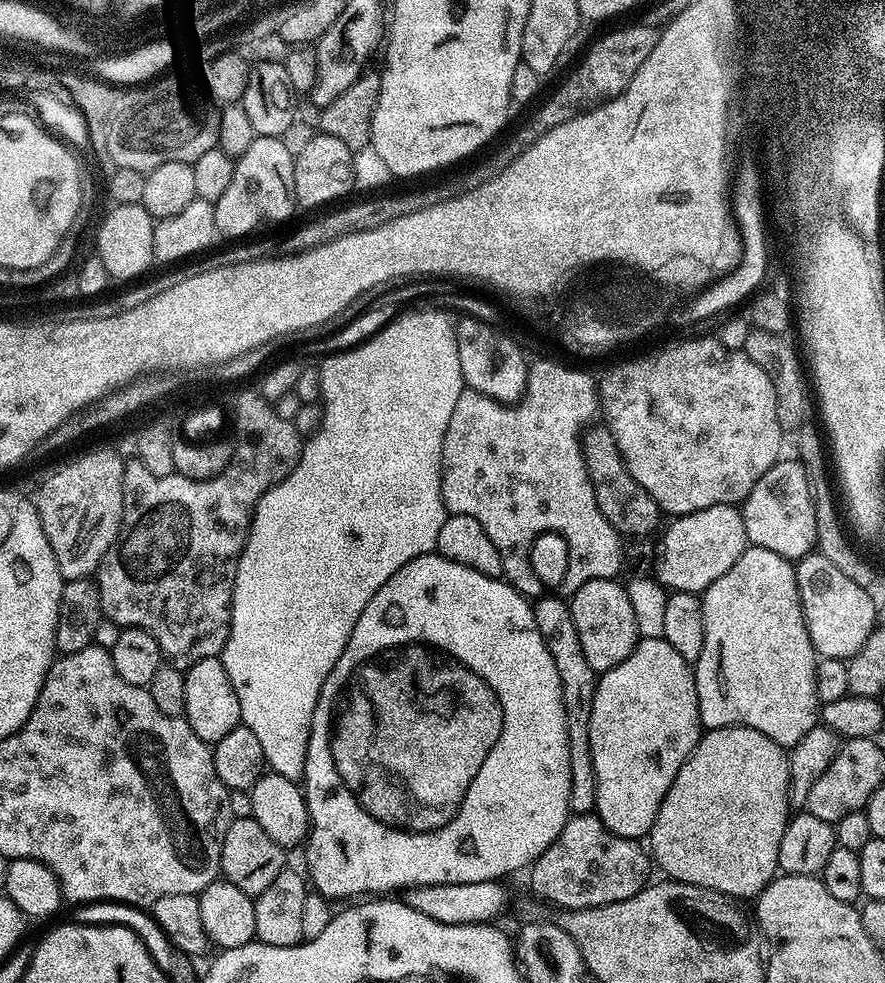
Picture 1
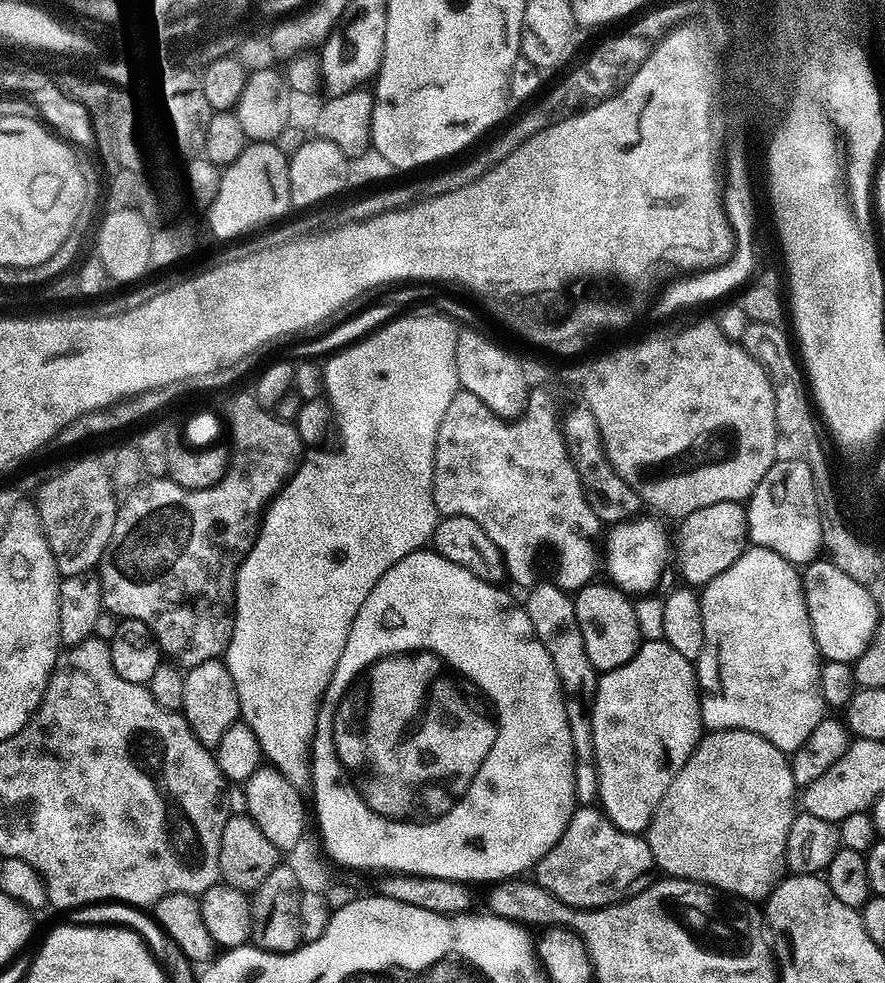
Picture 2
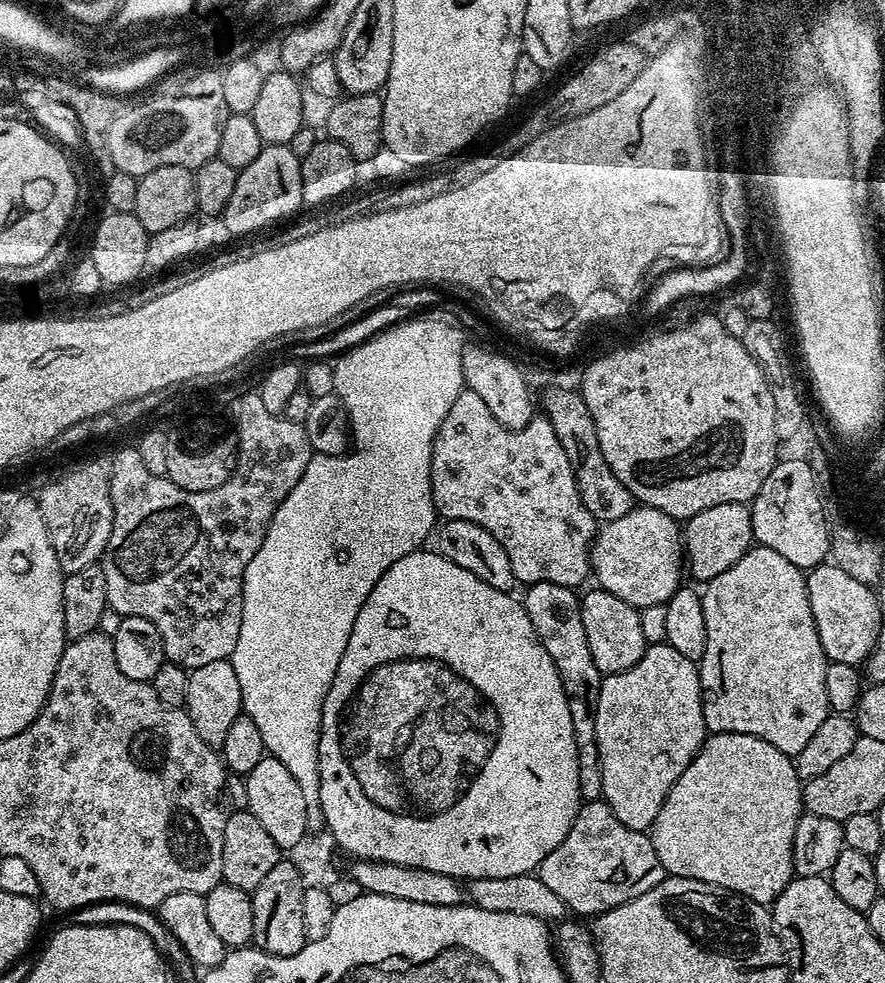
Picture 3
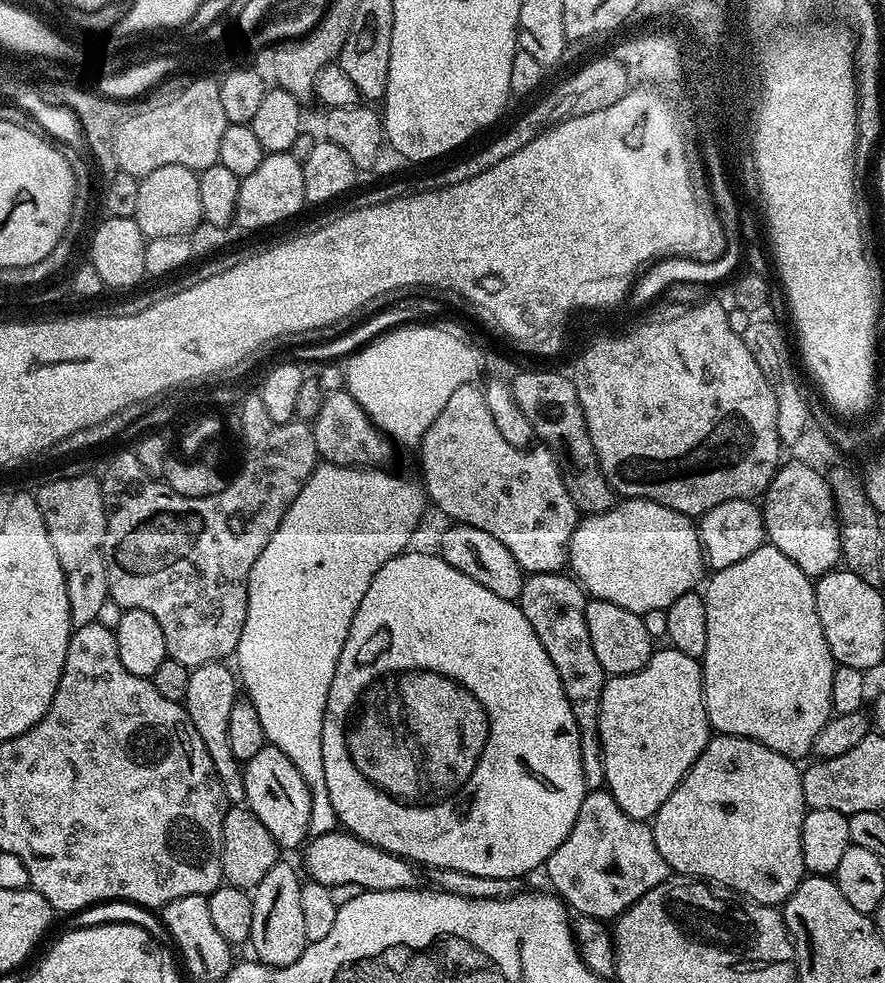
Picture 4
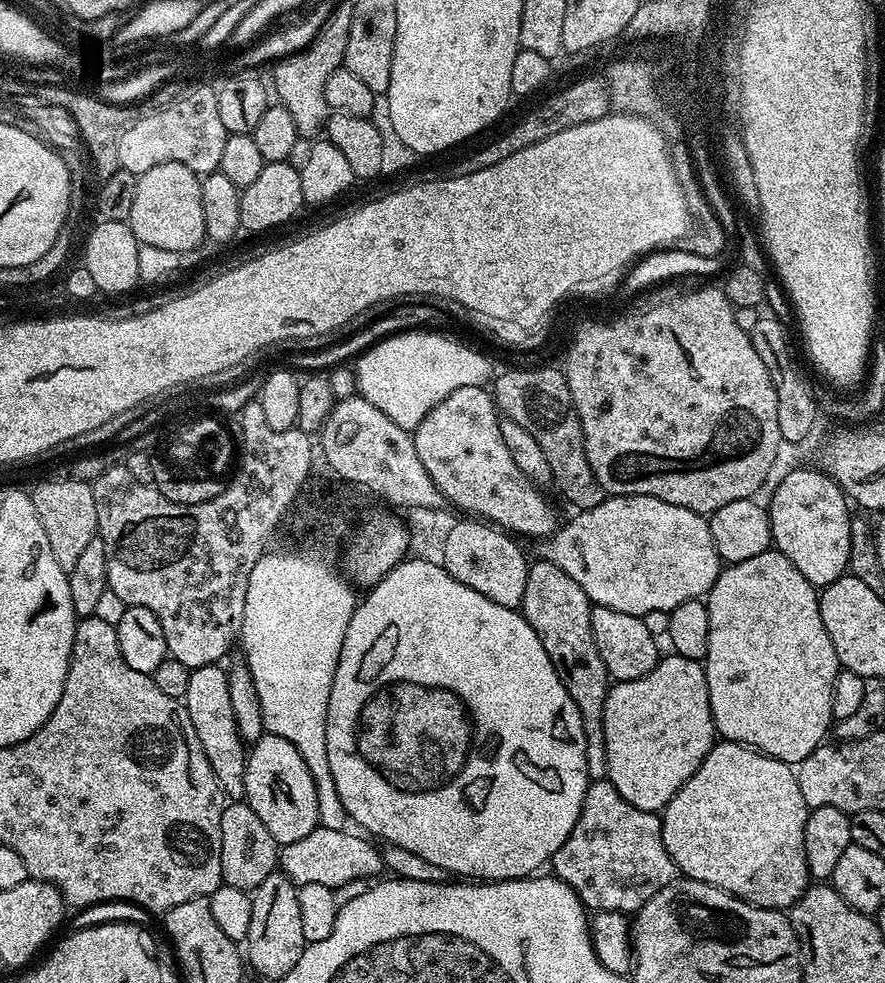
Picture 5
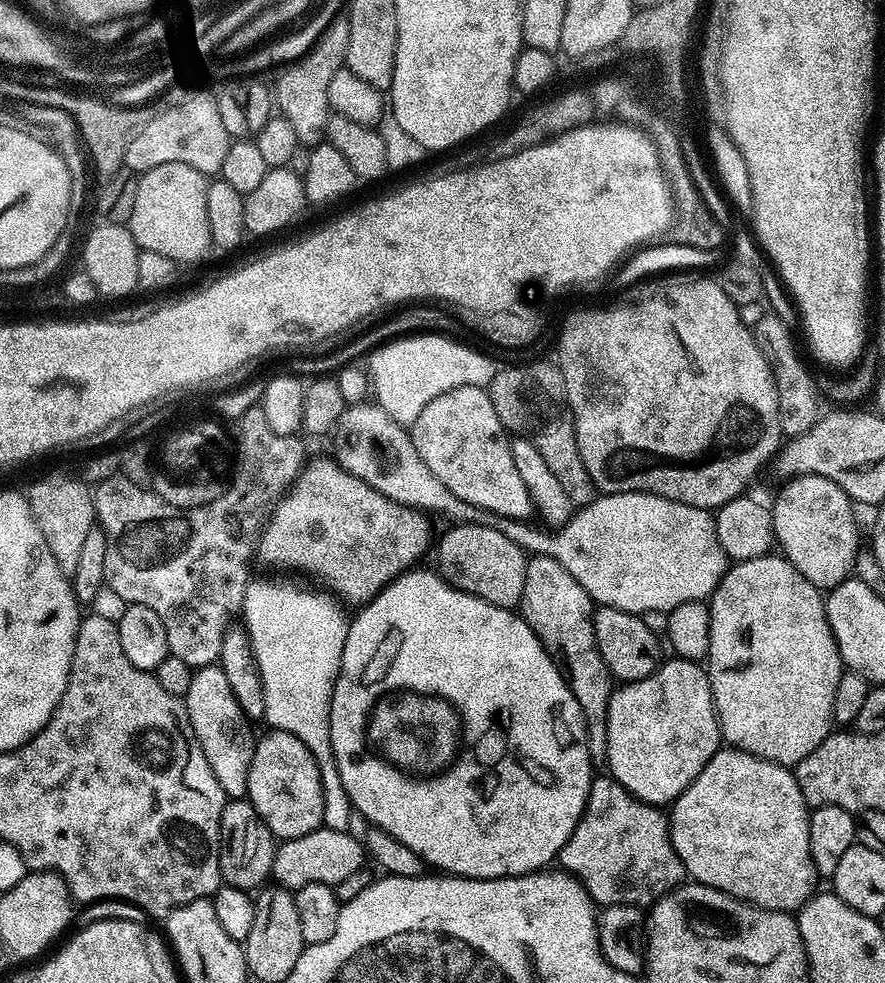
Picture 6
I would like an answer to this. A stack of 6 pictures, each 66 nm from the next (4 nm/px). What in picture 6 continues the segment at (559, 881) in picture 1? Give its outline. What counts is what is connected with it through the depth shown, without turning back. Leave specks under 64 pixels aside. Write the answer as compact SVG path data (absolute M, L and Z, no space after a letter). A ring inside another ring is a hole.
M597 775L592 781L588 804L584 807L578 826L560 851L559 867L575 876L597 905L651 906L666 893L679 888L686 880L684 867L670 838L668 816L660 813L663 811L657 805L647 804L637 796L631 796L617 780L612 779L611 775L603 775Z

